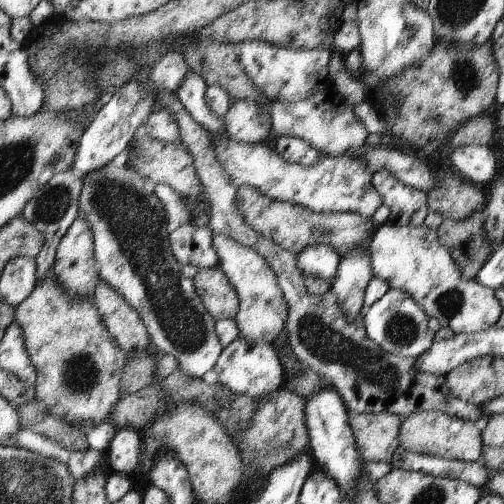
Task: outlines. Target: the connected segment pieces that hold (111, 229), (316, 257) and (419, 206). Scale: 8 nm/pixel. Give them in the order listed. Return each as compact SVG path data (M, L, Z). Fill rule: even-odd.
M121 154L101 171L82 178L84 187L80 194L79 210L91 221L95 236L95 260L99 276L106 280L134 308L146 326L150 341L178 361L184 377L201 378L211 370L223 350L215 332L215 321L207 312L202 300L195 292L194 281L182 275L182 266L171 252L168 212L155 196L155 186L140 176L128 162L128 155Z
M316 244L310 248L304 248L297 256L298 269L312 277L322 278L329 283L334 282L338 264L341 258L332 246Z
M388 170L372 175L372 185L390 210L388 223L398 226L422 226L428 216L428 196L422 190L403 184Z

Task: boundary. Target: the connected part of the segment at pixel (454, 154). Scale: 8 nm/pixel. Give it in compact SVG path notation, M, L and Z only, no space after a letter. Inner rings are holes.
M468 145L464 148L445 151L454 168L460 171L460 176L484 190L494 181L499 173L498 160L489 145Z

